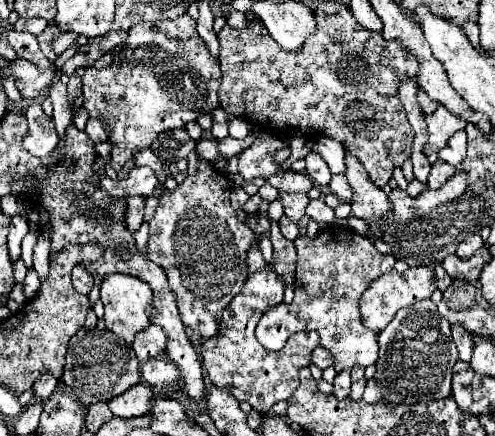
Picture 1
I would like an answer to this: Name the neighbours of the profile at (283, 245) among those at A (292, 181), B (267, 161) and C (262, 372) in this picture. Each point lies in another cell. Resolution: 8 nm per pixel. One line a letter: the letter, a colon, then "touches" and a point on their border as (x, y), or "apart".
A: apart
B: apart
C: touches (278, 274)

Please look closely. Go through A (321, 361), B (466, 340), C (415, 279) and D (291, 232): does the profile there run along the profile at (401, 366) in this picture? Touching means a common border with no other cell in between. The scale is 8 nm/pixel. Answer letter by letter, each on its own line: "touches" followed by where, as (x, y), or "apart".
A: apart
B: touches (454, 342)
C: touches (401, 308)
D: apart

